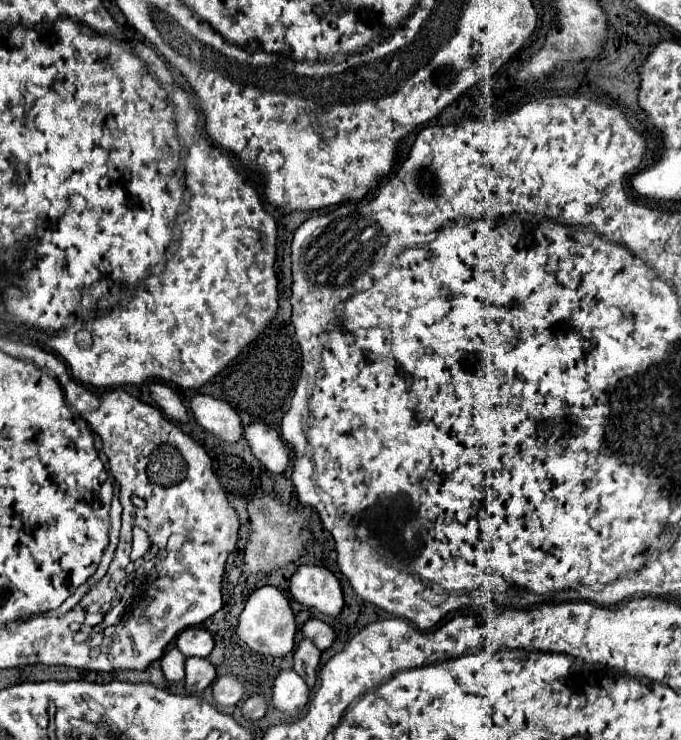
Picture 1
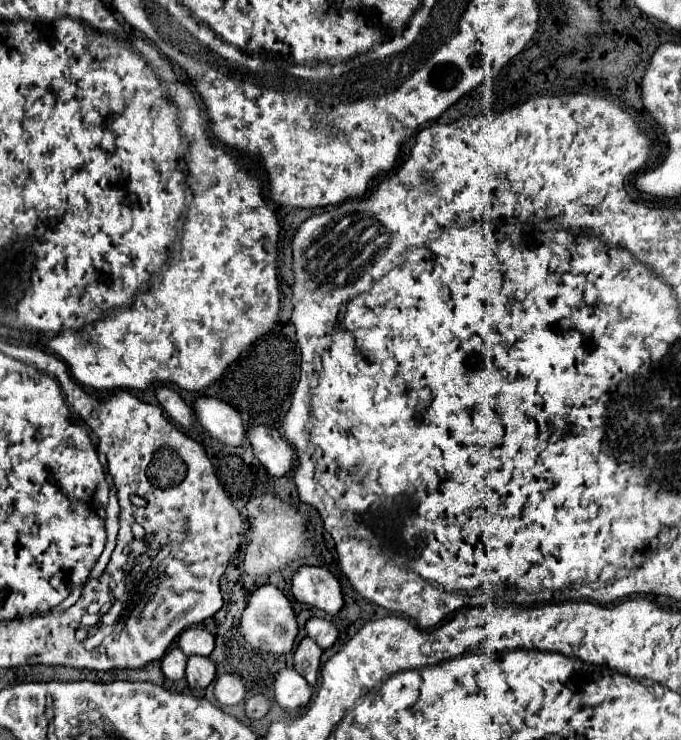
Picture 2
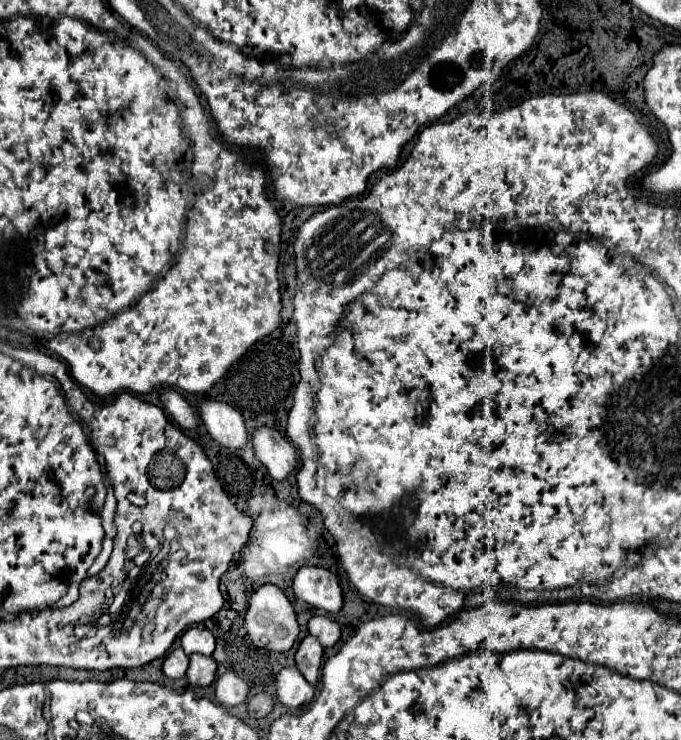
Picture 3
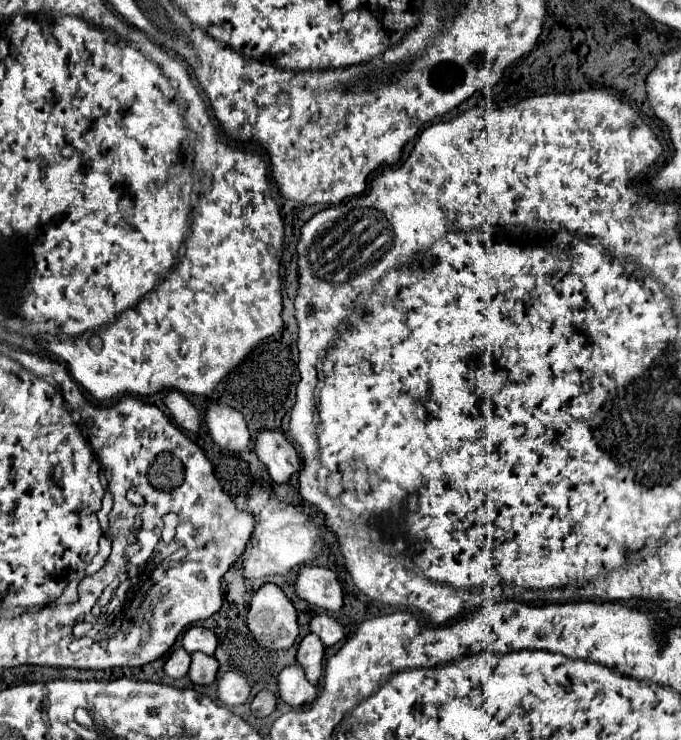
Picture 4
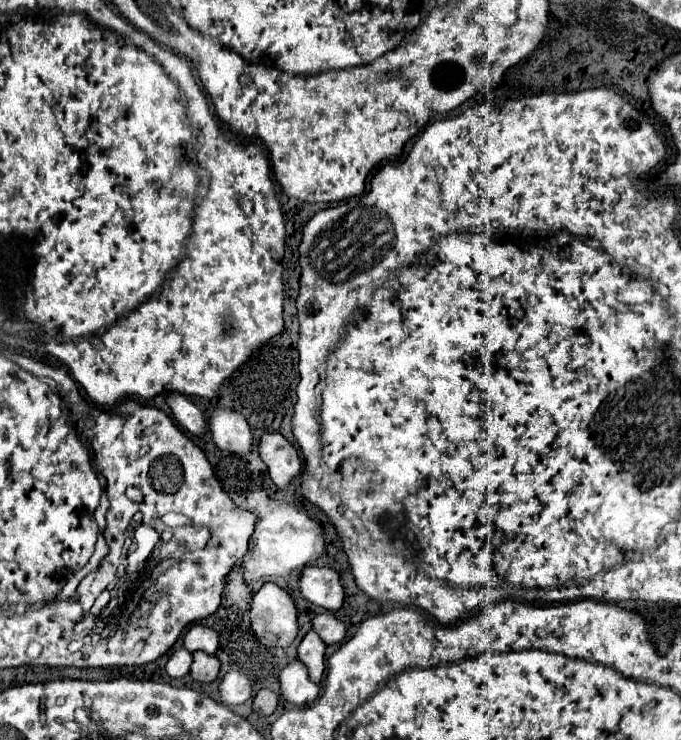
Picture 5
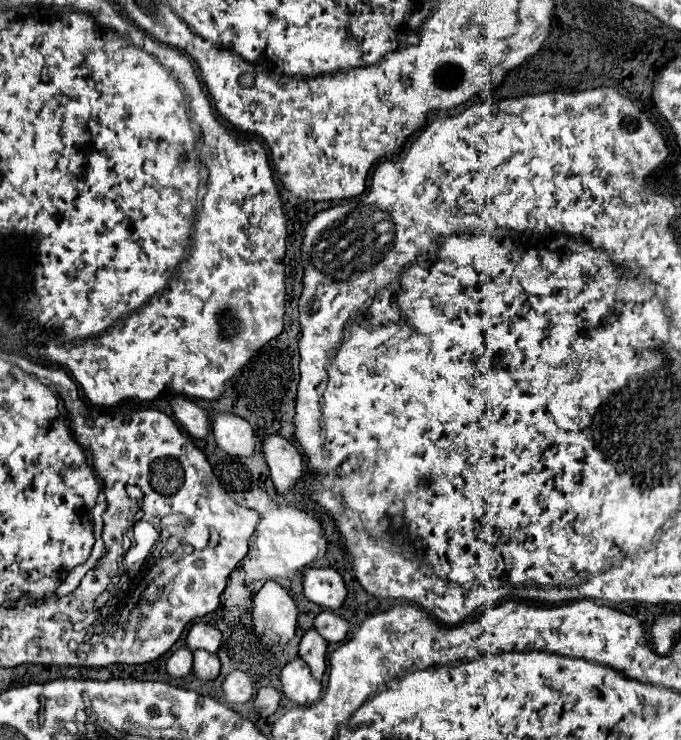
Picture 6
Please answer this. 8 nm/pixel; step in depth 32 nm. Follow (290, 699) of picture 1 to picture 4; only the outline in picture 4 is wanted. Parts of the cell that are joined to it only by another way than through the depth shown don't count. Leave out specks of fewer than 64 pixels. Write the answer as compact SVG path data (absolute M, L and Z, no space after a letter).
M292 664L286 666L278 676L278 694L286 704L300 708L316 700L318 688L306 680L304 668L300 664Z

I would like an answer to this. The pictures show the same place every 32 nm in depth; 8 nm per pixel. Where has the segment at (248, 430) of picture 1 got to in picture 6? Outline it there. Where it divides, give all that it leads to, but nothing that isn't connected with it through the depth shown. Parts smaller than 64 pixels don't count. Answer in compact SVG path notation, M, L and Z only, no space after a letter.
M274 434L264 440L264 458L270 466L272 482L278 494L290 492L298 480L306 476L306 462L292 442Z

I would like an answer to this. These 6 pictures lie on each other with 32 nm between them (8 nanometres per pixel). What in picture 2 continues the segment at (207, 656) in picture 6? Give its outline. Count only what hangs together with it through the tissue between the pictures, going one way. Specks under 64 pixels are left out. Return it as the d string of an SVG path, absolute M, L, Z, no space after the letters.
M190 656L186 666L186 680L190 688L206 688L216 678L216 666L206 656Z

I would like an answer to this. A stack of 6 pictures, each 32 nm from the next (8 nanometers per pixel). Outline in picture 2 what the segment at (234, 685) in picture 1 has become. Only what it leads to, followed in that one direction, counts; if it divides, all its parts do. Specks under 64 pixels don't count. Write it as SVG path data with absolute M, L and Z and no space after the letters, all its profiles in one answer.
M222 674L214 682L214 696L220 706L232 706L240 704L246 696L244 682L234 674Z

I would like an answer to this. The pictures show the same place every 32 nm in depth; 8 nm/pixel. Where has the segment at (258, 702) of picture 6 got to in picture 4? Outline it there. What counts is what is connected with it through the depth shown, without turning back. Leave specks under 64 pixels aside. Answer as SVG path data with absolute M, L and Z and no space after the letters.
M262 690L262 692L258 692L254 696L250 708L252 708L252 714L256 714L260 718L270 716L274 712L274 708L276 708L276 696L272 692L268 692L268 690Z

